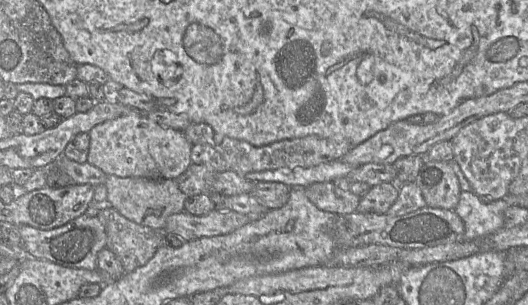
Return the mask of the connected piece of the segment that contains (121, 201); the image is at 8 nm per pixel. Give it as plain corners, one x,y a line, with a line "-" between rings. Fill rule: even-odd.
109,175
105,181
106,198
109,206
125,218
152,229
164,230
170,215
184,211
187,195
181,191
176,179
147,179

